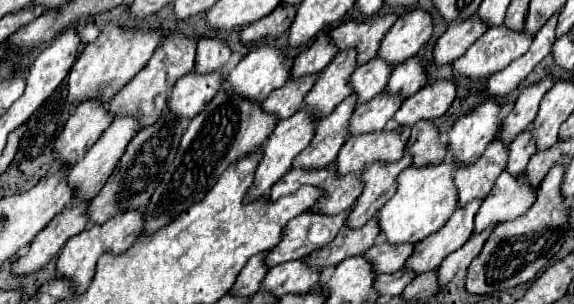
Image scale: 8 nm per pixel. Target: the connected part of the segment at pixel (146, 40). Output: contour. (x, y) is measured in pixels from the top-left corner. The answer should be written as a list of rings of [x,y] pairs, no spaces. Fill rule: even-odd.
[[[108,24],[100,36],[90,42],[82,54],[78,56],[76,64],[72,66],[68,74],[68,104],[76,106],[80,102],[96,100],[100,104],[108,104],[124,84],[140,72],[146,62],[152,58],[154,50],[160,44],[160,34],[152,30],[130,30],[130,28],[118,28]]]

